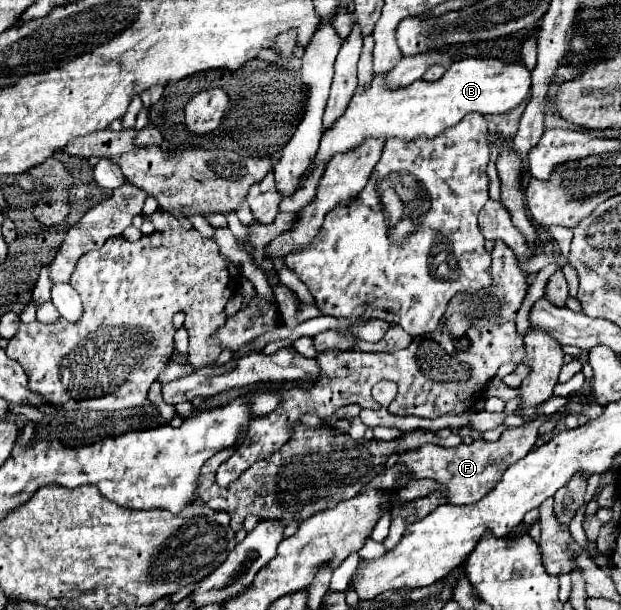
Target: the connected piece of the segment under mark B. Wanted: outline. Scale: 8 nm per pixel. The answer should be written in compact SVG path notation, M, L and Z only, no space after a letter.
M498 58L458 60L444 72L440 80L416 80L408 88L384 88L384 76L388 76L388 72L374 72L368 88L356 88L344 114L322 134L320 148L300 178L298 188L304 186L304 180L308 180L312 170L328 164L328 160L332 160L336 154L358 148L368 138L434 138L440 132L456 126L458 120L462 120L468 112L480 112L482 116L506 114L524 102L532 84L532 72L522 62L502 62Z

